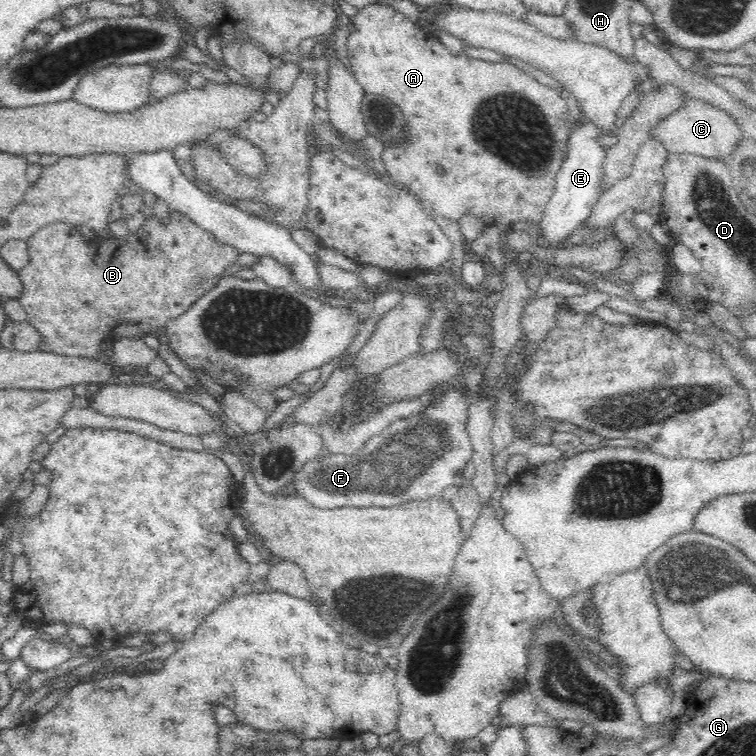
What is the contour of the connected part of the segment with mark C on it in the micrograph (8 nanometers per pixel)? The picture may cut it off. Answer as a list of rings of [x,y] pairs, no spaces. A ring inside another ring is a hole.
[[[688,98],[674,114],[660,120],[650,130],[650,137],[660,141],[672,154],[694,154],[726,161],[746,136],[730,113],[712,107],[706,100]]]

